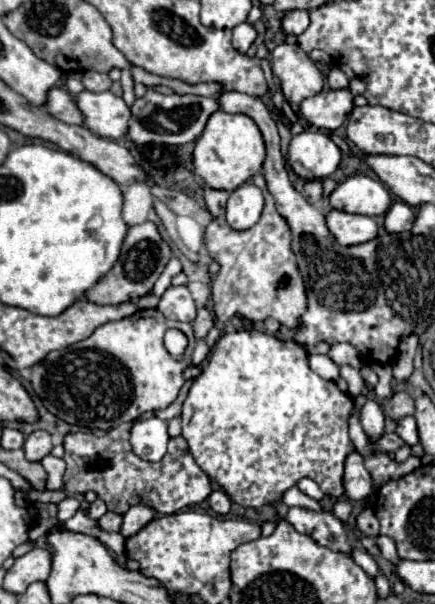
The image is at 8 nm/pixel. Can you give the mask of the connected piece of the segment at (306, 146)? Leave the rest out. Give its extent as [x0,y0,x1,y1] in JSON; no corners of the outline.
[287,130,341,180]

